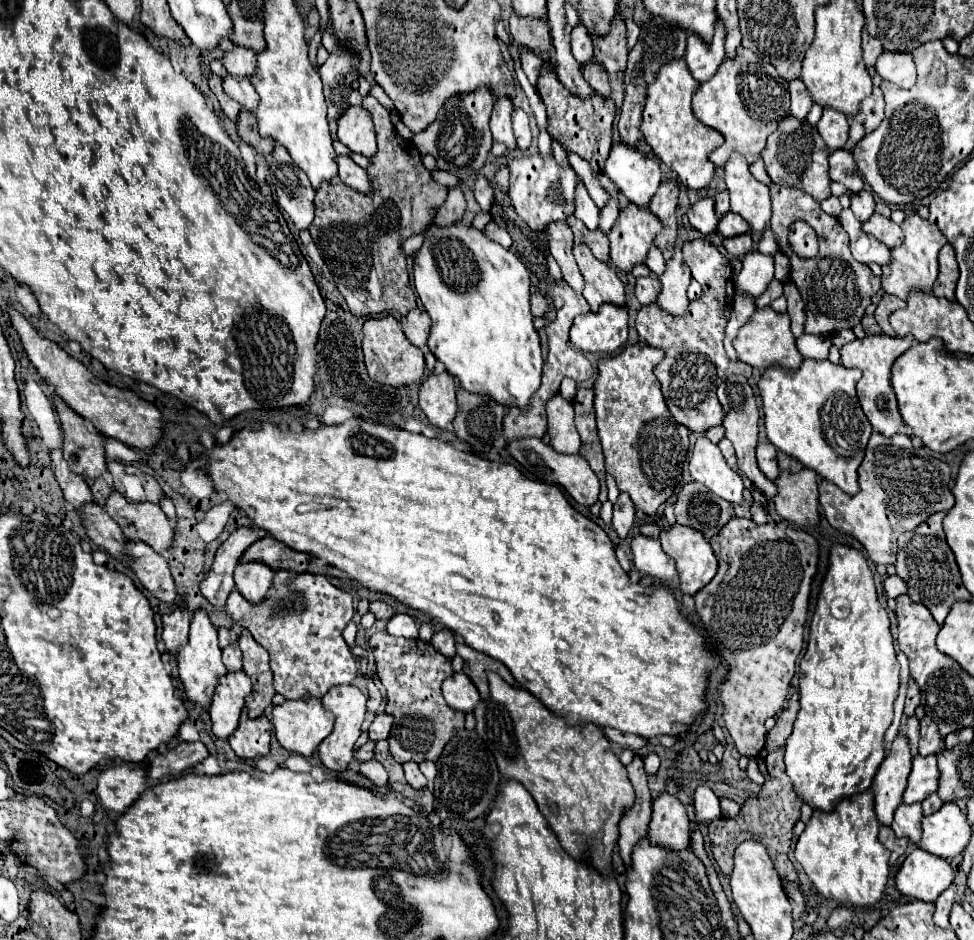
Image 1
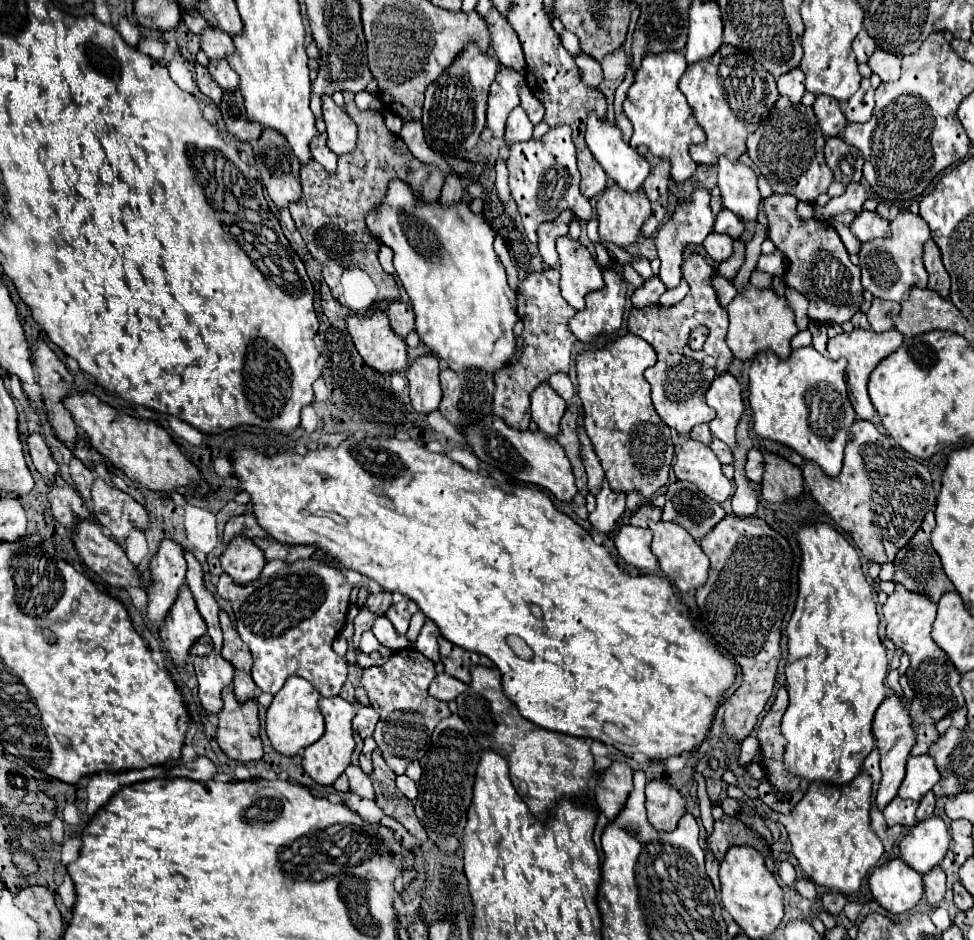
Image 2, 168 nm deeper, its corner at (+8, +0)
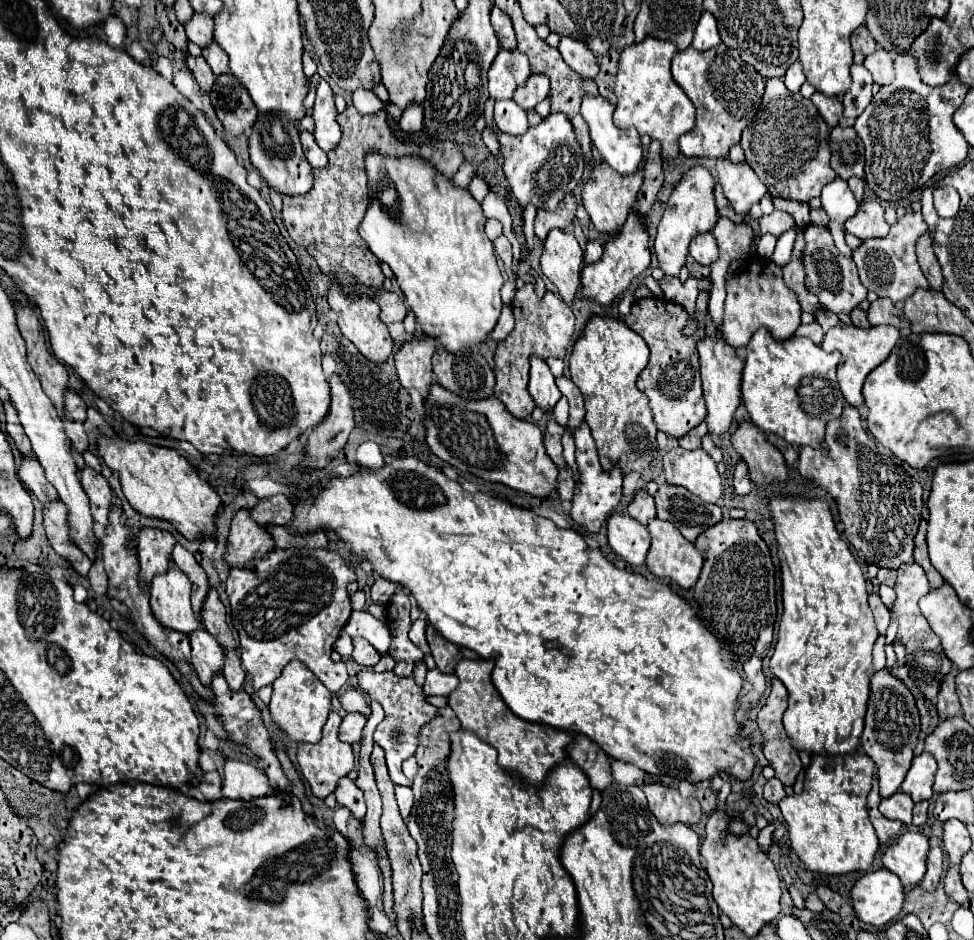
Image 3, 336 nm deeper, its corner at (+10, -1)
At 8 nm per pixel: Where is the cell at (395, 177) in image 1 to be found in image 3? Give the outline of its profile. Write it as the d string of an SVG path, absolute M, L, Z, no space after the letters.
M348 105L344 113L338 115L338 123L342 127L342 141L340 145L328 153L328 167L312 169L314 185L310 193L300 197L282 195L284 209L284 225L290 237L302 245L318 263L322 273L338 273L346 271L354 283L366 285L370 289L384 287L384 275L380 271L380 261L376 255L370 253L368 245L358 235L358 225L368 209L368 177L364 167L364 157L370 151L378 151L384 157L424 157L446 175L448 179L454 177L458 167L462 165L464 157L462 151L452 143L436 143L436 145L416 145L412 141L400 141L388 127L386 113L380 111L376 115L360 115L354 105Z

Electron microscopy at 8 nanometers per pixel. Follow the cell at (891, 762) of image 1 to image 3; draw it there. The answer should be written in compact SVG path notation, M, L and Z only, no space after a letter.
M886 669L874 673L870 681L870 701L868 701L868 711L866 711L866 725L864 725L860 743L878 767L880 797L890 797L894 791L900 789L910 769L912 757L914 757L918 733L920 733L920 717L918 717L918 709L914 705L912 693L906 689L902 681L898 681Z

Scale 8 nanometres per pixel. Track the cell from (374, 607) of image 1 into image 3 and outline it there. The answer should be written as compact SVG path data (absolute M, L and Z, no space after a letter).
M376 579L372 589L370 589L370 599L376 605L388 605L388 601L396 593L396 589L398 589L398 585L394 585L394 583L386 581L386 579Z

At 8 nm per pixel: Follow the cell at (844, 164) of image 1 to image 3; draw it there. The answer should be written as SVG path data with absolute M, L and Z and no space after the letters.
M834 127L830 131L830 167L844 181L864 175L864 145L852 127Z

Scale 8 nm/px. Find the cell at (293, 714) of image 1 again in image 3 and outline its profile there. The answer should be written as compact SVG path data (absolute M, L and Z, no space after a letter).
M290 661L274 681L272 701L268 705L272 721L288 735L290 741L296 743L318 743L322 737L322 727L330 713L330 691L306 669L300 661Z

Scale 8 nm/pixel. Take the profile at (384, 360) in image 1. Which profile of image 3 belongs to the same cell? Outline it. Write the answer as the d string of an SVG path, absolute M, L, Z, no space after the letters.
M332 283L330 291L328 291L328 303L332 307L332 311L336 313L338 317L338 325L340 325L340 331L344 337L348 337L356 347L358 351L362 351L362 355L368 359L368 361L386 361L392 353L392 347L394 347L394 341L388 333L388 327L380 321L380 307L376 305L374 299L370 299L368 295L360 295L360 297L348 297L336 283Z

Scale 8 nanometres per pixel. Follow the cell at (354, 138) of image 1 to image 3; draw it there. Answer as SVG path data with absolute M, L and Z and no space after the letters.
M320 79L320 83L318 83L318 95L316 95L312 117L316 121L316 129L314 129L316 143L322 147L322 151L330 153L330 149L334 149L340 143L342 129L338 125L334 93L326 79Z

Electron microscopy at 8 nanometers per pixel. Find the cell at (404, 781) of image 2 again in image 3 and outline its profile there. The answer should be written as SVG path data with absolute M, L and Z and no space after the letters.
M396 785L396 801L398 801L398 807L400 807L400 813L404 819L408 819L410 815L410 807L414 803L414 793L410 787L404 787L404 785Z

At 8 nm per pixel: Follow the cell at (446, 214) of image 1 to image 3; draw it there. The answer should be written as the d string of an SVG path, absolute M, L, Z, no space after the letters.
M464 161L464 163L460 165L460 169L458 169L458 173L454 175L454 179L452 179L452 183L454 183L456 187L460 187L460 189L466 189L466 187L470 185L470 181L472 181L472 177L474 177L474 171L472 171L472 165Z

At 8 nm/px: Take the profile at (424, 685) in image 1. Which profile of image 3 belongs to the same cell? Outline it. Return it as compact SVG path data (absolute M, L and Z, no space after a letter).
M362 669L356 675L356 679L358 679L360 689L372 701L378 701L384 707L386 717L376 727L374 741L386 753L386 763L388 763L388 771L390 771L392 781L396 785L410 785L410 781L402 773L402 761L406 761L408 757L412 757L416 753L416 749L418 749L418 729L422 729L422 725L426 725L426 721L432 721L434 713L438 713L438 709L426 701L424 691L422 691L422 687L416 685L414 677L398 677L398 675L394 675L394 671L376 673L372 669Z

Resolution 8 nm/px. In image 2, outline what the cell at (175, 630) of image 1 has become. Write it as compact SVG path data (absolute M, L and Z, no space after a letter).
M164 538L160 542L158 552L150 560L150 576L152 584L148 584L148 606L146 614L148 620L162 624L164 616L168 614L168 608L174 604L178 596L178 588L184 584L186 574L186 560L184 550L180 544Z

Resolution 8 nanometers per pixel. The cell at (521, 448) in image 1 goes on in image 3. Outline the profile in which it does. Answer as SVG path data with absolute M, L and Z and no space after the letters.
M432 385L430 397L426 399L426 413L424 413L424 425L426 425L426 443L434 455L438 455L442 461L454 465L460 471L472 473L476 477L482 477L486 481L500 481L516 491L530 493L534 497L548 499L558 489L558 467L552 463L552 459L546 453L544 447L544 435L542 431L528 421L520 421L514 415L508 413L508 409L496 399L482 399L482 401L464 401L454 393L448 393L440 385Z

